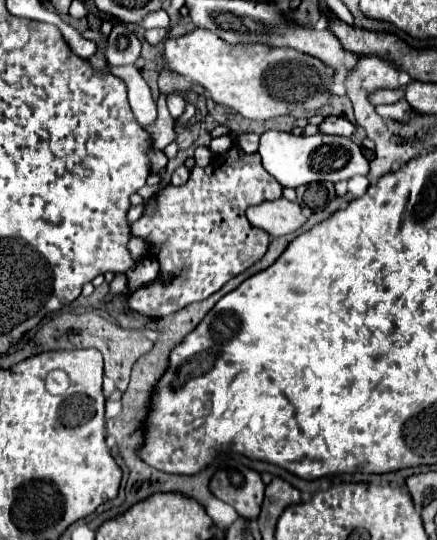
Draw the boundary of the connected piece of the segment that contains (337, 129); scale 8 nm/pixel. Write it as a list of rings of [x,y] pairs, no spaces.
[[[325,117],[323,123],[319,125],[321,133],[329,133],[329,135],[343,135],[343,137],[351,137],[353,133],[353,123],[349,123],[343,117]]]

